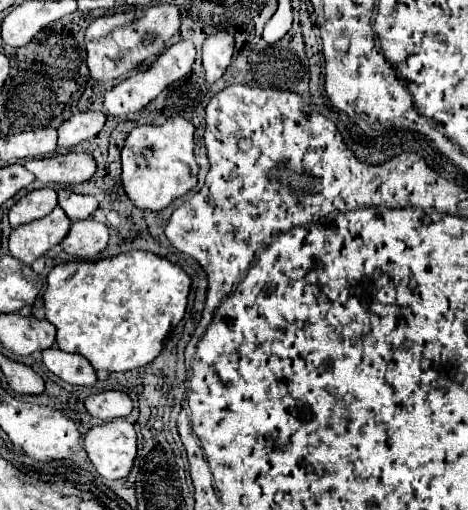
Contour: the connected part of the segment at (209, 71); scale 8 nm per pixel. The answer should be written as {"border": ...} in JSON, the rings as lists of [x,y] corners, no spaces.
{"border":[[[215,33],[209,35],[203,43],[203,67],[205,67],[205,77],[207,85],[213,85],[219,81],[229,67],[233,59],[233,47],[235,41],[229,33]]]}

